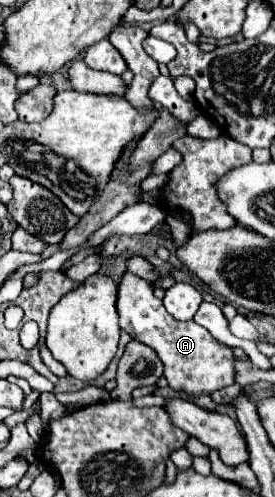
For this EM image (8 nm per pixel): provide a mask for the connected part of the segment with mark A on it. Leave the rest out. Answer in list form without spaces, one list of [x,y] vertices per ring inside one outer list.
[[[123,272],[117,286],[117,312],[121,330],[125,330],[133,340],[157,352],[165,366],[165,378],[173,390],[183,390],[189,396],[201,396],[213,394],[215,390],[221,390],[235,382],[235,362],[231,348],[217,342],[209,330],[197,322],[179,322],[171,318],[163,302],[153,294],[153,286],[147,280],[131,272]]]

